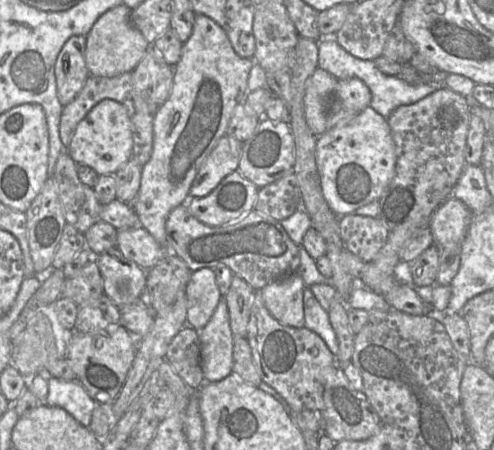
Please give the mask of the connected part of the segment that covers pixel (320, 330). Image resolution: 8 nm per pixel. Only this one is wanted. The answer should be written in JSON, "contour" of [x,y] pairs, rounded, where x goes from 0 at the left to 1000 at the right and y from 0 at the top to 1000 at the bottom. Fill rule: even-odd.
{"contour":[[[621,636],[613,647],[613,678],[617,727],[642,740],[658,758],[668,780],[682,791],[684,751],[668,718],[664,693]]]}

